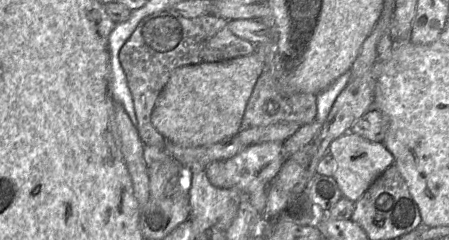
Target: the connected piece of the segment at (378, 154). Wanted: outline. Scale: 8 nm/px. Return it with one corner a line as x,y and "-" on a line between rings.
348,131
330,144
328,152
335,160
333,178
347,199
356,202
371,184
390,166
394,164
392,153
382,142
372,142
364,137

